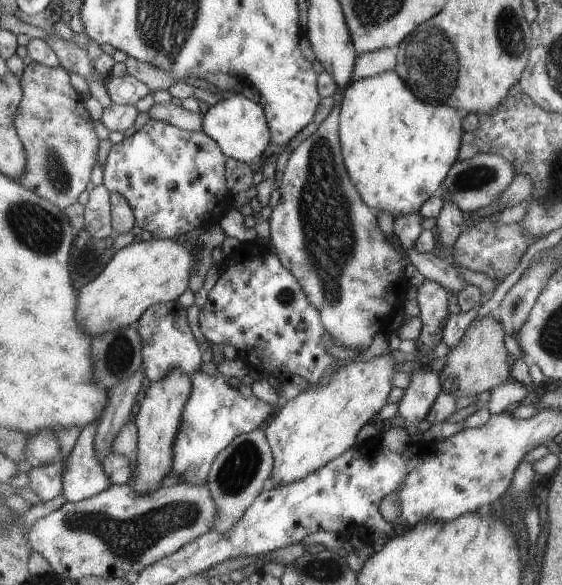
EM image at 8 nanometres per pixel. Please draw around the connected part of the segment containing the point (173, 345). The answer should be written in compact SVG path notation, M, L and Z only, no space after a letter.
M178 299L153 304L139 317L137 325L142 338L142 368L148 380L158 382L166 378L172 370L180 370L190 378L194 372L198 372L202 364L202 350L190 330L186 307L180 306Z

